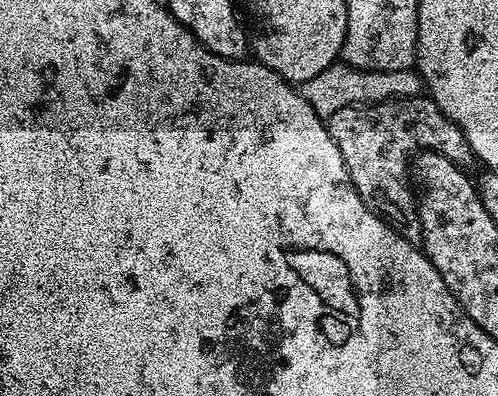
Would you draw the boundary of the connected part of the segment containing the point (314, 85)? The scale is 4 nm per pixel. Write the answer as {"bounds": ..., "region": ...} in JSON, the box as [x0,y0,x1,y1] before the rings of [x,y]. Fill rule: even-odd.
{"bounds":[300,60,422,120],"region":[[[338,60],[332,66],[323,68],[319,76],[311,76],[311,80],[300,83],[301,95],[309,101],[311,108],[323,120],[328,120],[339,112],[339,108],[348,106],[370,106],[376,102],[385,102],[389,98],[422,97],[421,78],[416,69],[396,70],[395,72],[379,72],[378,70],[360,70]]]}

